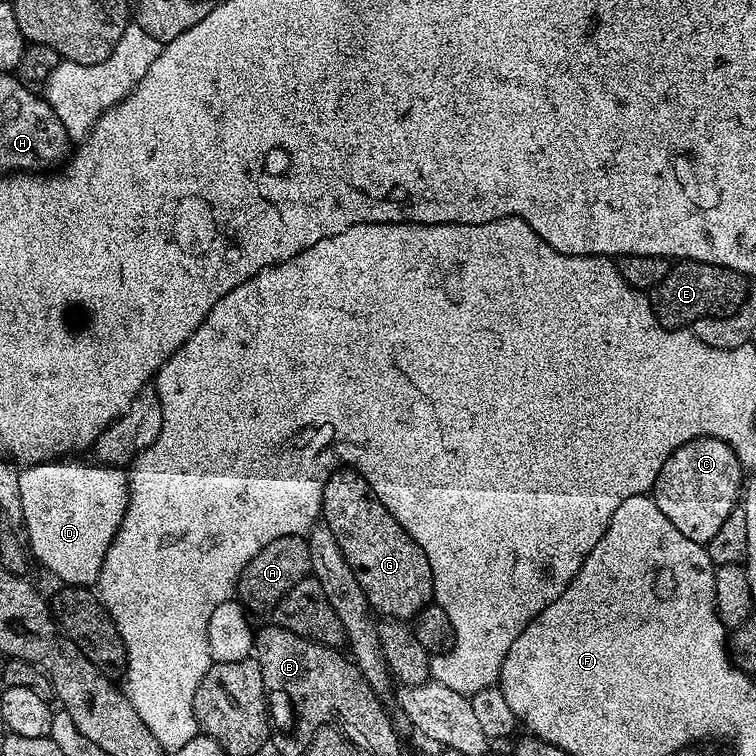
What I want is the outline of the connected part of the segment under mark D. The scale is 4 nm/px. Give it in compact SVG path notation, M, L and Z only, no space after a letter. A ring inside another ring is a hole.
M53 458L43 460L41 464L29 464L20 472L22 532L31 559L35 563L37 560L46 571L53 572L64 586L92 586L99 581L106 550L122 526L128 505L127 471L123 467L91 463L83 464L80 458Z

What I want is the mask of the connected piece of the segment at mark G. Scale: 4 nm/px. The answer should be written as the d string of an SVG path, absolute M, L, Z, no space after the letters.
M338 468L329 474L320 506L323 523L334 534L338 550L342 550L350 570L354 570L354 578L358 578L358 586L362 586L373 613L390 620L411 621L433 599L430 562L426 562L426 554L416 545L414 538L398 526L390 510L386 510L386 506L382 506L382 502L372 495L367 479L352 468Z

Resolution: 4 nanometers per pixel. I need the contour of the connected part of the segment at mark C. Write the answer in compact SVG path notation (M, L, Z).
M700 436L678 446L678 450L666 458L666 466L658 470L650 495L658 510L662 510L690 542L707 546L722 522L726 522L738 506L745 480L745 469L729 444L718 438Z

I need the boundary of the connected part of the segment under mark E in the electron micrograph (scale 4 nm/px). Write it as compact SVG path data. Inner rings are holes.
M681 260L673 263L666 278L652 287L650 299L652 309L664 327L684 330L709 314L726 316L739 312L748 300L749 291L749 281L734 270L697 260Z

